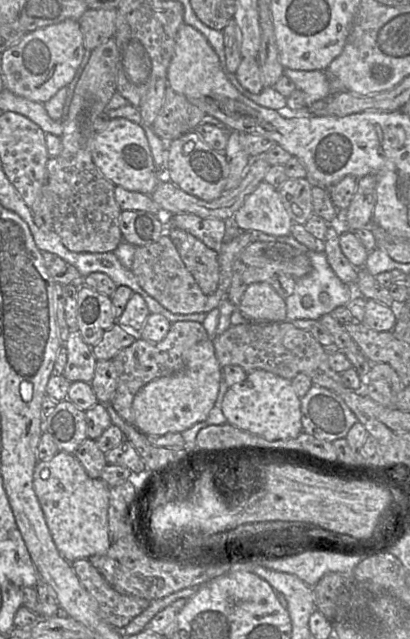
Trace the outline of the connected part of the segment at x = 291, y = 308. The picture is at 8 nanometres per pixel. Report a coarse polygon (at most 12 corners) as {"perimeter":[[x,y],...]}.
{"perimeter":[[251,231],[253,241],[286,243],[311,271],[285,299],[286,321],[319,320],[355,296],[324,252],[291,235]]}

